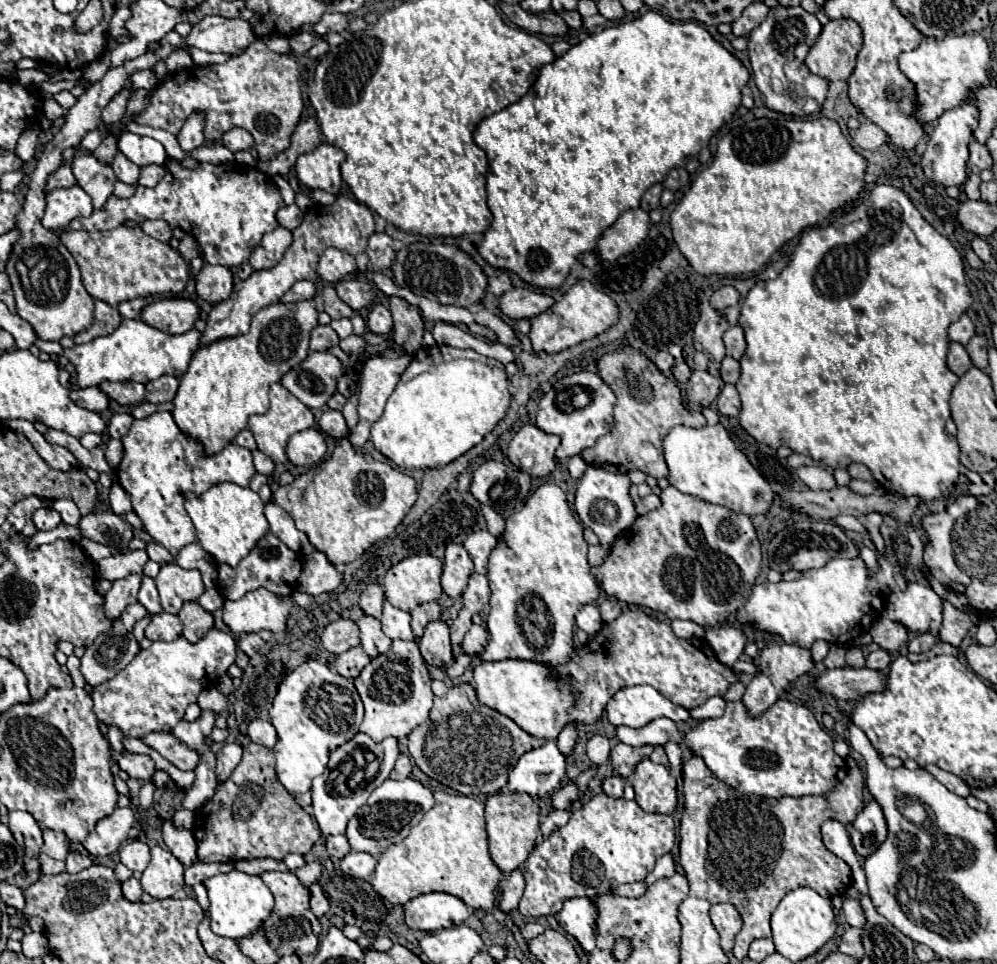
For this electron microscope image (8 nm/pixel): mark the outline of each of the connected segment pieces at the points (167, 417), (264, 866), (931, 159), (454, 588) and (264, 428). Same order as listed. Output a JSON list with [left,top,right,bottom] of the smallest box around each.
[[116,412,256,556],[234,858,286,876],[922,98,978,188],[440,544,474,598],[248,384,314,464]]

